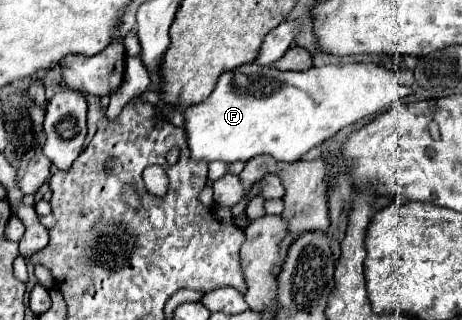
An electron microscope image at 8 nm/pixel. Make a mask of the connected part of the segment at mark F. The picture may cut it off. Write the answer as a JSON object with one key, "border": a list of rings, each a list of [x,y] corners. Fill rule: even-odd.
{"border":[[[256,63],[236,67],[224,73],[208,99],[198,105],[186,107],[186,137],[194,159],[204,161],[250,161],[256,155],[272,155],[278,161],[298,161],[298,157],[312,147],[320,145],[342,127],[352,125],[364,117],[376,115],[396,101],[412,95],[414,91],[406,87],[398,73],[380,67],[376,63],[342,63],[342,65],[322,65],[310,67],[308,71],[278,71],[274,67],[260,67]]]}

